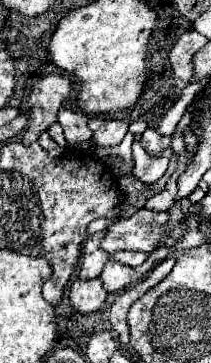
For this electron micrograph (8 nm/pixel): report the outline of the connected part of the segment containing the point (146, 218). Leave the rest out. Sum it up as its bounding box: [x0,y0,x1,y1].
[99,209,169,255]

